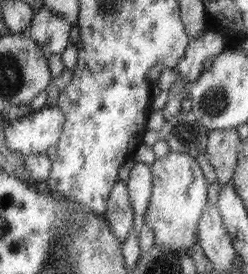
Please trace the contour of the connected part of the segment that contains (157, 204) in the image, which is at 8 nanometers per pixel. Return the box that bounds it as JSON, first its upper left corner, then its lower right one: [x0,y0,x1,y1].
[145,151,208,255]

